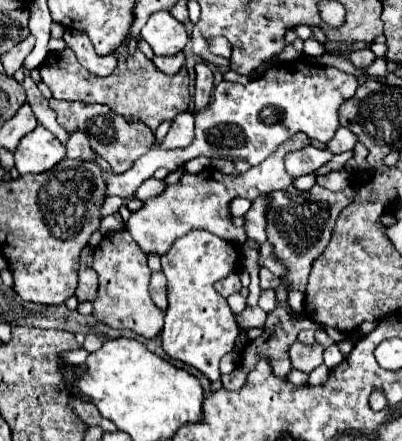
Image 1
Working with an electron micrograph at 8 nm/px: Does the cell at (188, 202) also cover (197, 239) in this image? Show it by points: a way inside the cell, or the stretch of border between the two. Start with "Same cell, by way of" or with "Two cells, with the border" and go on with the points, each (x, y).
Two cells, with the border (171, 248), (182, 236), (189, 234), (190, 230), (195, 229), (207, 230), (225, 240)

